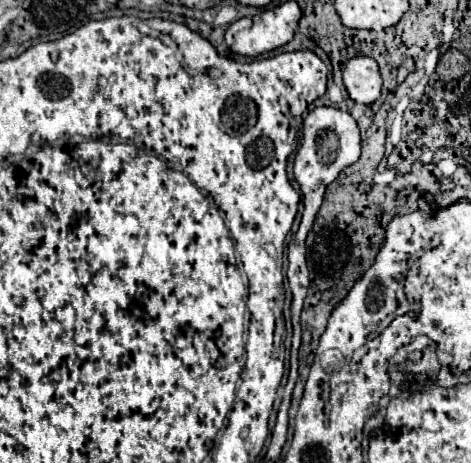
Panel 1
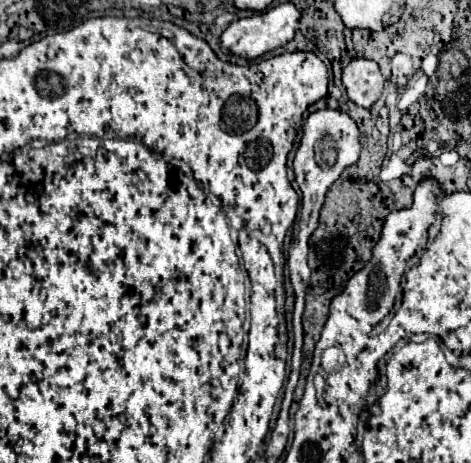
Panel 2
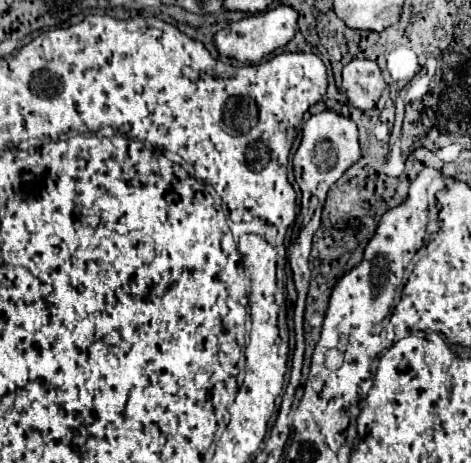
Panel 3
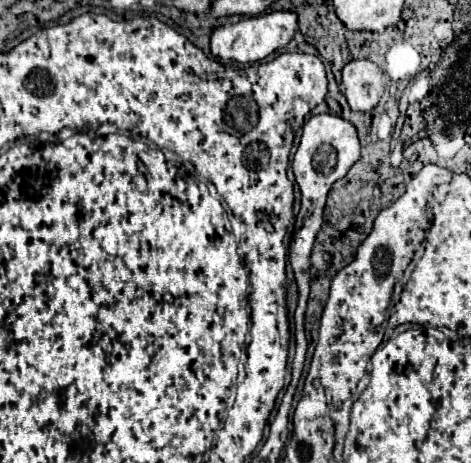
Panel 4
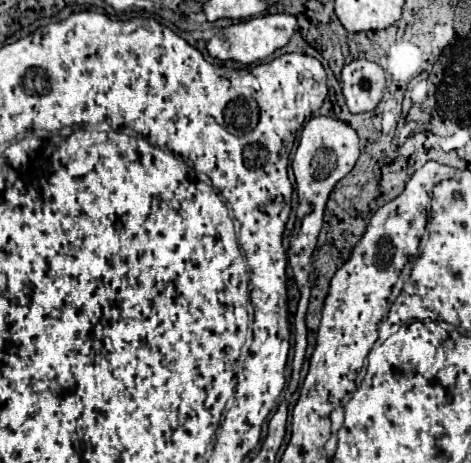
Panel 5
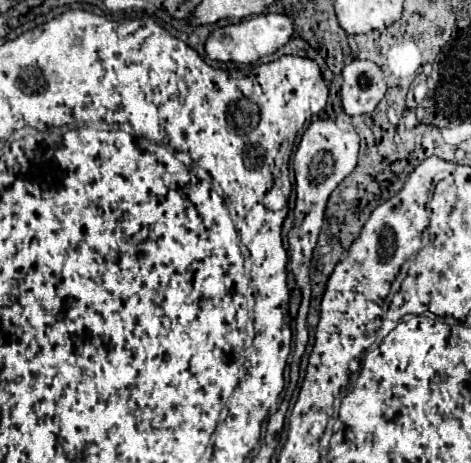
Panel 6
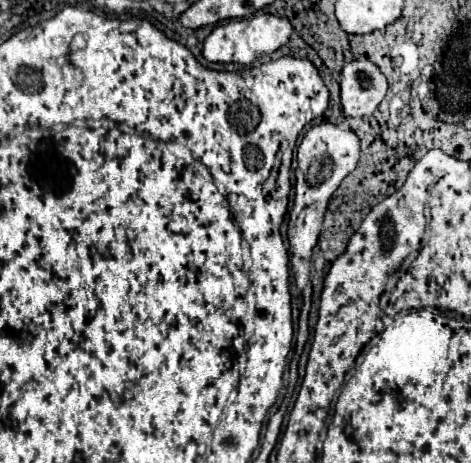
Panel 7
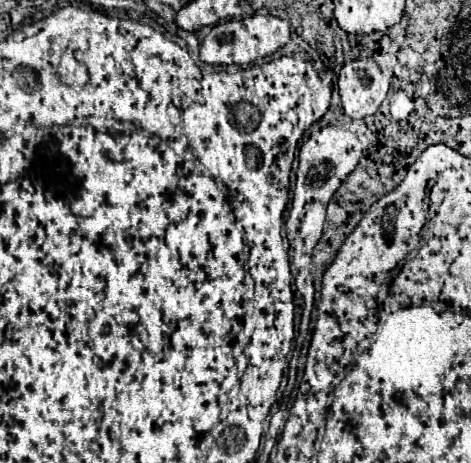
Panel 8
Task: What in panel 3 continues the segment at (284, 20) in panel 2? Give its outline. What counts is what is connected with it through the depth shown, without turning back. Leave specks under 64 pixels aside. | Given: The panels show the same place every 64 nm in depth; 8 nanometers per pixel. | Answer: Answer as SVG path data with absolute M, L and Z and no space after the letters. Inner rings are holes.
M278 6L278 8L268 10L264 14L246 16L242 20L238 20L238 22L228 24L220 32L216 32L214 44L216 44L216 50L218 50L220 56L236 58L238 62L258 62L264 56L268 56L270 52L274 52L276 48L286 46L294 38L296 30L298 30L296 20L298 20L298 12L294 8Z

